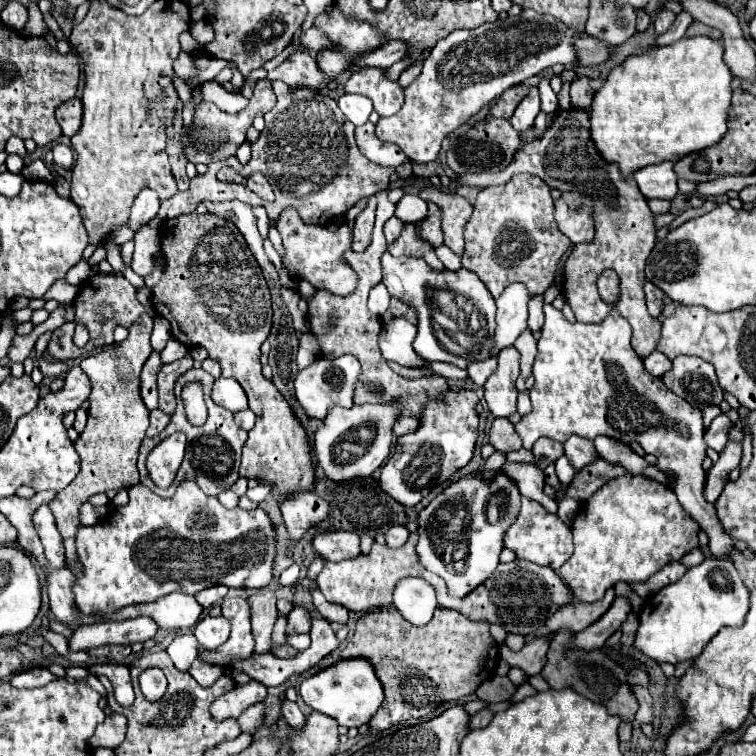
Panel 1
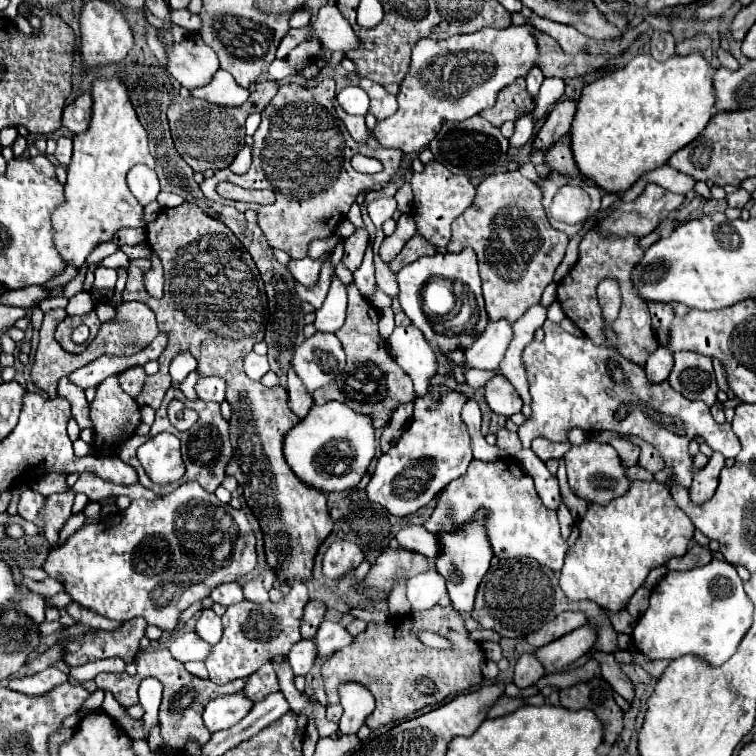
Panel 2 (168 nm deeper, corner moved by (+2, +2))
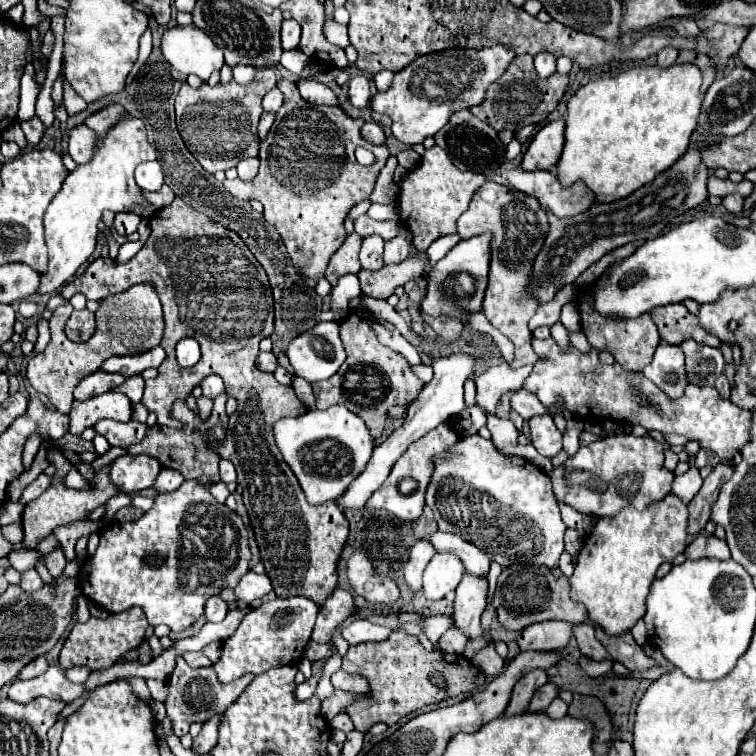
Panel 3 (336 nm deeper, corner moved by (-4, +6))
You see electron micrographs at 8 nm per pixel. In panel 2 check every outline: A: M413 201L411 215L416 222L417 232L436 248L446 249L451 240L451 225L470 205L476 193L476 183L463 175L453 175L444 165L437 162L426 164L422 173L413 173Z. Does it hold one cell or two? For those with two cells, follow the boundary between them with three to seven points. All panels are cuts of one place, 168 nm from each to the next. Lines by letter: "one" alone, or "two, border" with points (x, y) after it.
A: one

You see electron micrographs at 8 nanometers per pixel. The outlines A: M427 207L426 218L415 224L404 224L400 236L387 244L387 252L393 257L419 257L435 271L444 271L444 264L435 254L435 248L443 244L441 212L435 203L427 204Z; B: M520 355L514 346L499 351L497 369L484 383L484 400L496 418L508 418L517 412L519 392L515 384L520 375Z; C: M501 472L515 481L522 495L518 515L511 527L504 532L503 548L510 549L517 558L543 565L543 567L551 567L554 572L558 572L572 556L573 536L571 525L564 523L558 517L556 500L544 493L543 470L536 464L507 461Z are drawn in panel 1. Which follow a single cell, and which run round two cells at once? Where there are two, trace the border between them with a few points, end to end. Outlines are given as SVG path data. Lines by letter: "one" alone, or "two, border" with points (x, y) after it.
A: two, border (415, 224), (414, 227), (417, 234), (434, 248)
B: one
C: two, border (522, 496), (537, 499), (548, 510), (556, 514)

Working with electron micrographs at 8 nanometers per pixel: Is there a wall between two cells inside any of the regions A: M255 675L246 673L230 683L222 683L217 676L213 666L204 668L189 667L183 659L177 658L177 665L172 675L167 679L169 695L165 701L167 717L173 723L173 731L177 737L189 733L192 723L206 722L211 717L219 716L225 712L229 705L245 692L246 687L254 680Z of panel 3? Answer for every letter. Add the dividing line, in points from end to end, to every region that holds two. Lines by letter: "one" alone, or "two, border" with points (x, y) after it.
A: one

